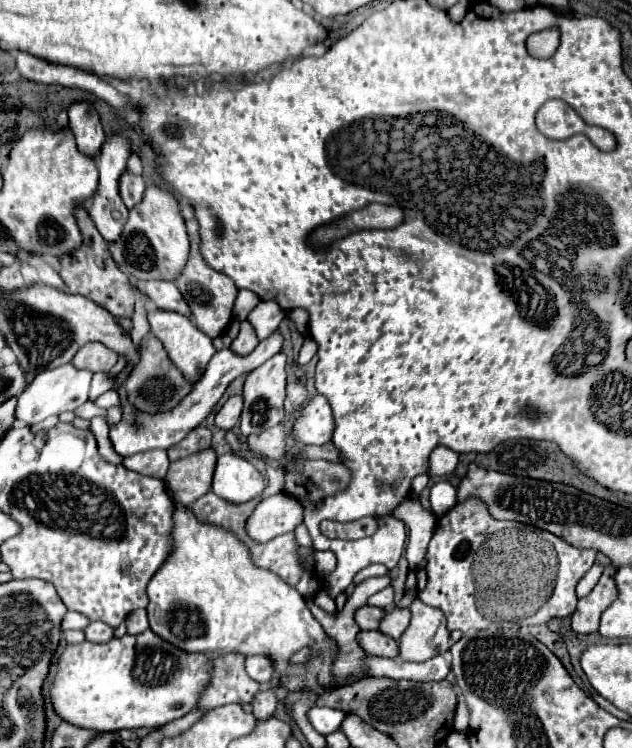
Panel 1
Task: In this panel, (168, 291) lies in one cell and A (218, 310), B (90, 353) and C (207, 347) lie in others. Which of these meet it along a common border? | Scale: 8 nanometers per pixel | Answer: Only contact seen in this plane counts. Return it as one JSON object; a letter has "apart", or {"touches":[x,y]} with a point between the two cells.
{"A":{"touches":[184,299]},"B":"apart","C":{"touches":[172,311]}}

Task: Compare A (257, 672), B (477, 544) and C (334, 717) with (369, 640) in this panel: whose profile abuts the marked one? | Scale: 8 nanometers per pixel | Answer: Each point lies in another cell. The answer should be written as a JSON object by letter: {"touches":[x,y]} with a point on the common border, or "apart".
{"A":"apart","B":"apart","C":"apart"}

